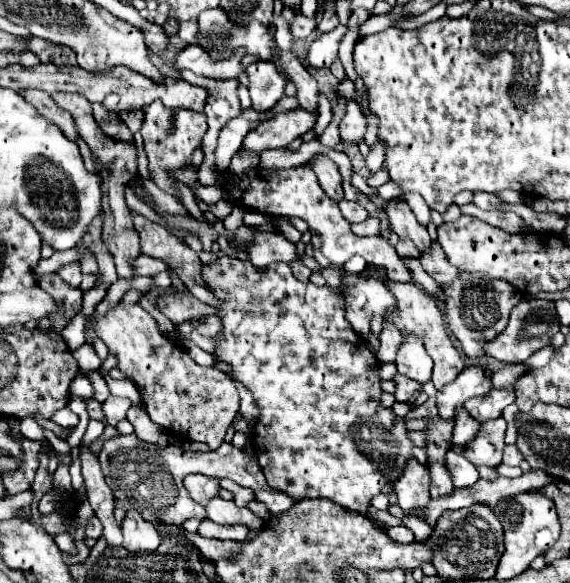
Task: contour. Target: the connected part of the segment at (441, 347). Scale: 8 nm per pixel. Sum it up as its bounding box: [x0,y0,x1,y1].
[362,269,464,389]

